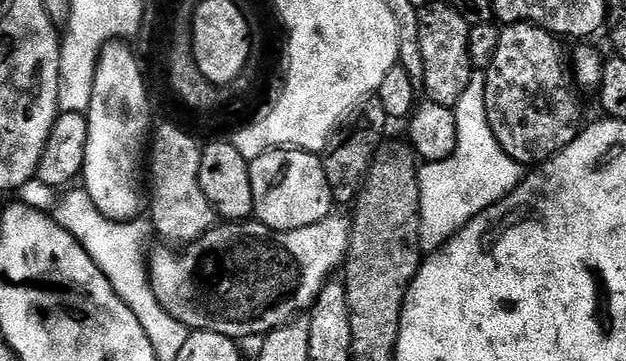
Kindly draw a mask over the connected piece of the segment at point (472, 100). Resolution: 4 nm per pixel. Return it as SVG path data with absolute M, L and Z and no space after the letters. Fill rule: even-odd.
M472 90L467 91L461 96L460 106L468 116L468 121L464 120L462 124L463 131L468 131L468 137L465 135L462 140L462 151L451 158L429 163L426 168L428 172L421 171L418 176L418 200L419 203L428 200L428 216L432 216L432 240L436 240L436 236L446 236L451 240L461 228L471 225L471 220L483 208L502 199L520 180L519 166L504 153L503 146L496 141L488 125L483 96L478 92L472 93Z

